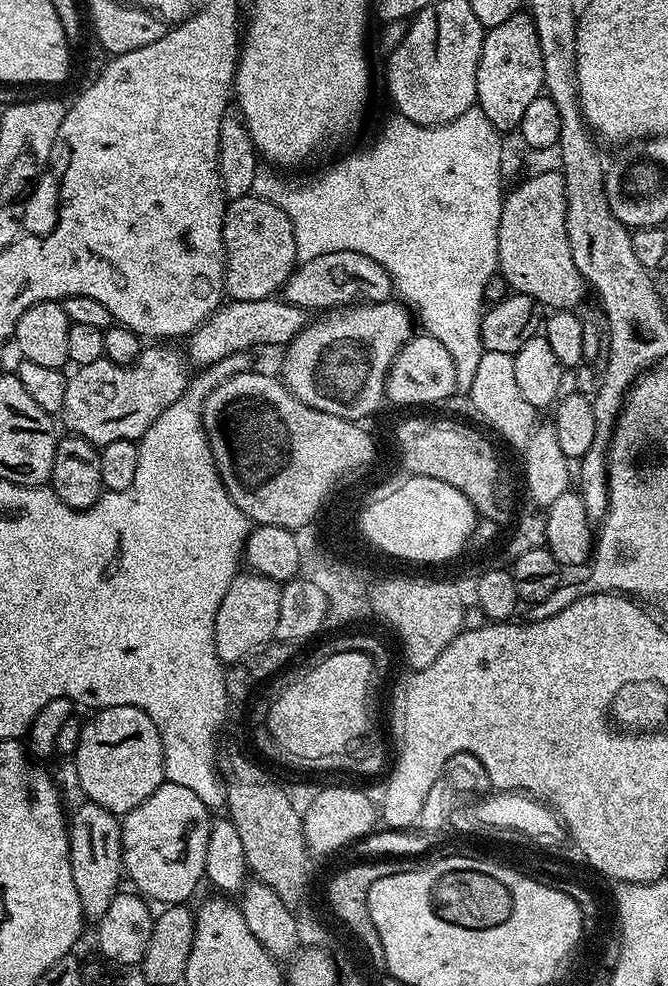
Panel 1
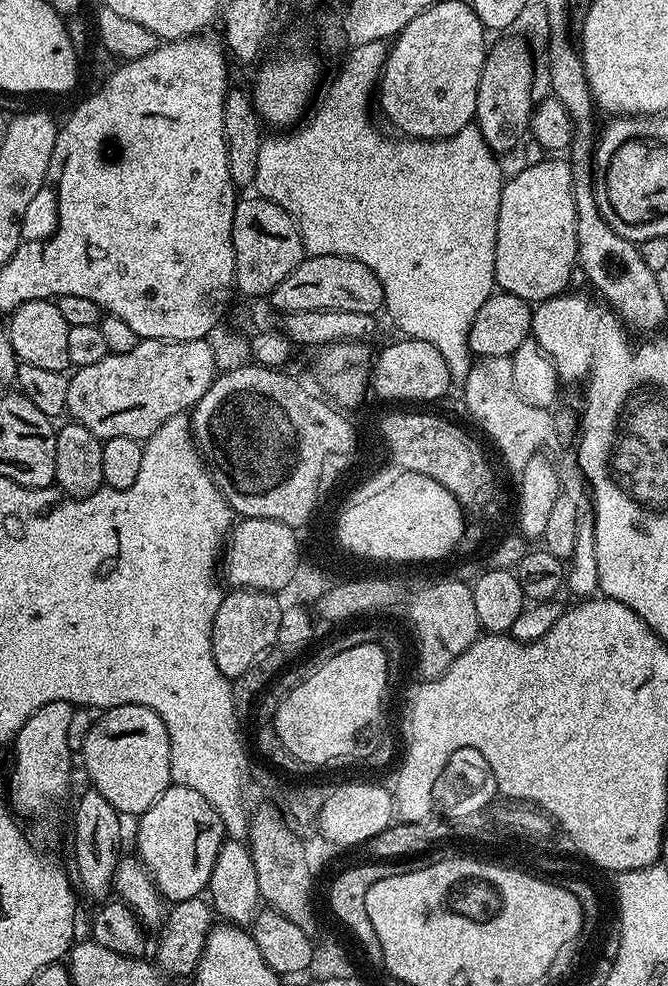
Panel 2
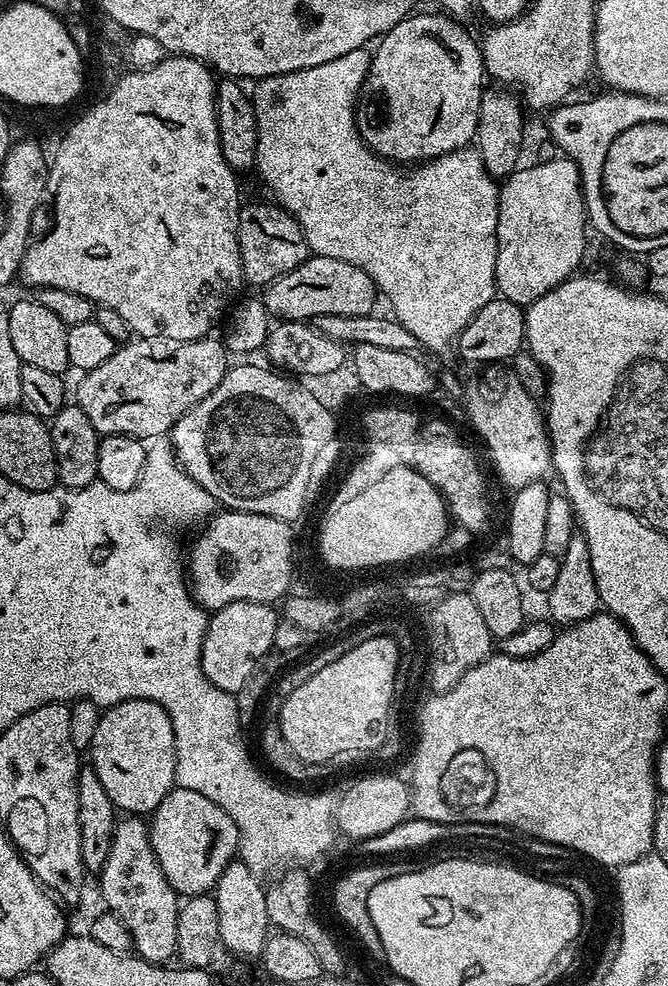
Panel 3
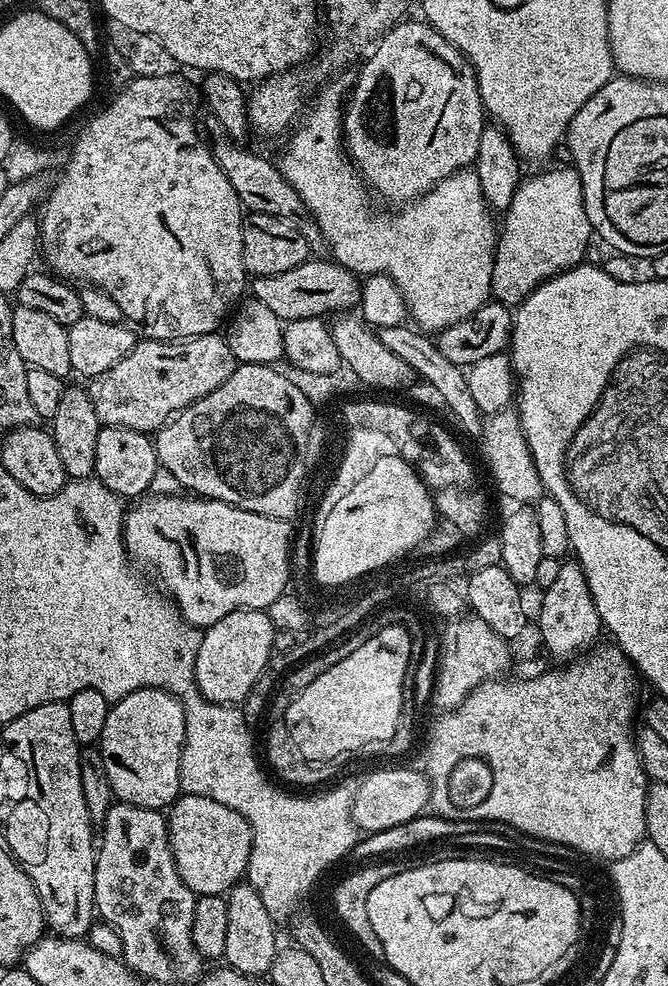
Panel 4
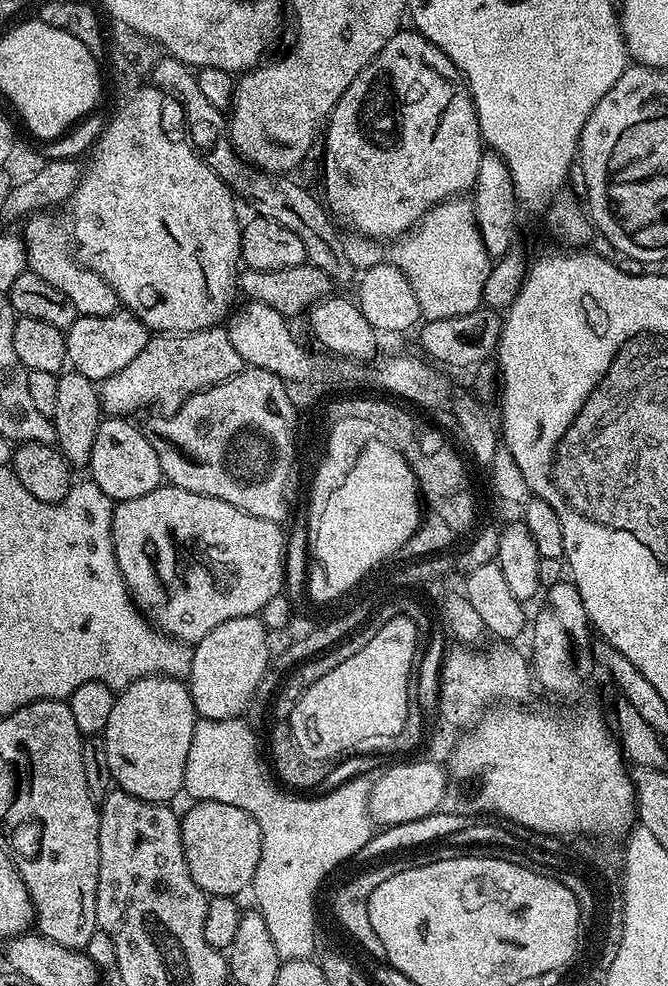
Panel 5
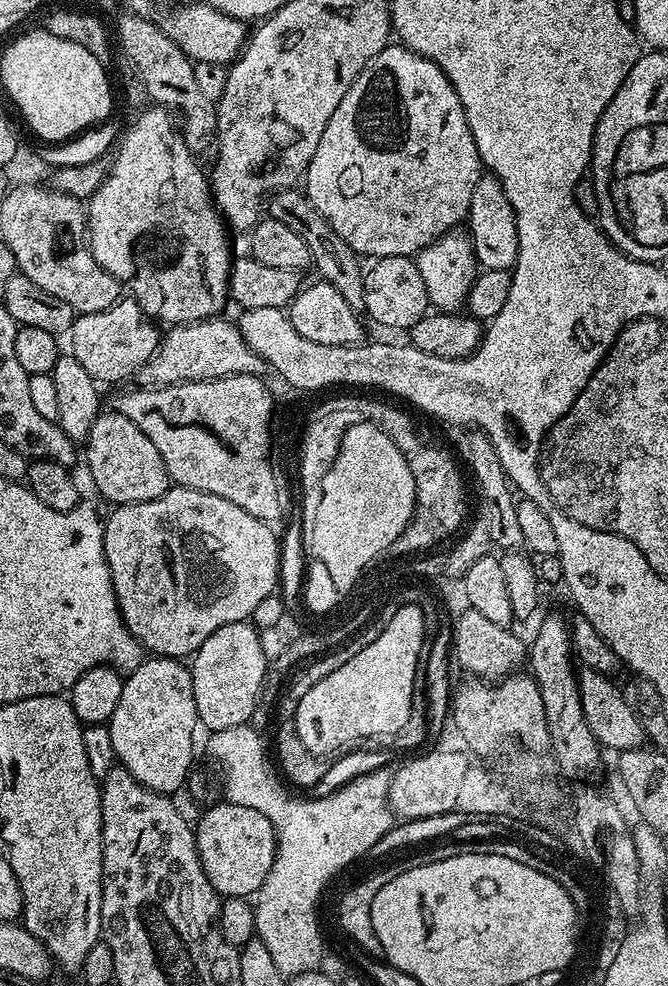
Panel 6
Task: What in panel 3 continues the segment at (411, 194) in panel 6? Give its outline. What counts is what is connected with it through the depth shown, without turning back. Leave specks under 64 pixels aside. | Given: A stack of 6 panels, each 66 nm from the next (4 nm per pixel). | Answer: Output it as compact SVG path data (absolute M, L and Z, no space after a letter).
M432 12L416 15L409 14L405 20L398 22L398 26L379 37L362 89L362 102L356 105L356 128L368 149L404 166L469 147L476 138L480 107L486 91L484 53L477 37L475 40L447 15L435 16Z

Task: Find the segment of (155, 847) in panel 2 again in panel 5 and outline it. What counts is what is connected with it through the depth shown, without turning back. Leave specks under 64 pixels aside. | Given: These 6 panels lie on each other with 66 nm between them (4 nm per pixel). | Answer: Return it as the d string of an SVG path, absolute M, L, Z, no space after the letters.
M197 800L191 806L188 813L180 816L182 846L190 876L209 897L239 897L239 892L251 885L254 870L258 870L258 858L262 854L258 822L246 810L226 806L226 802Z

